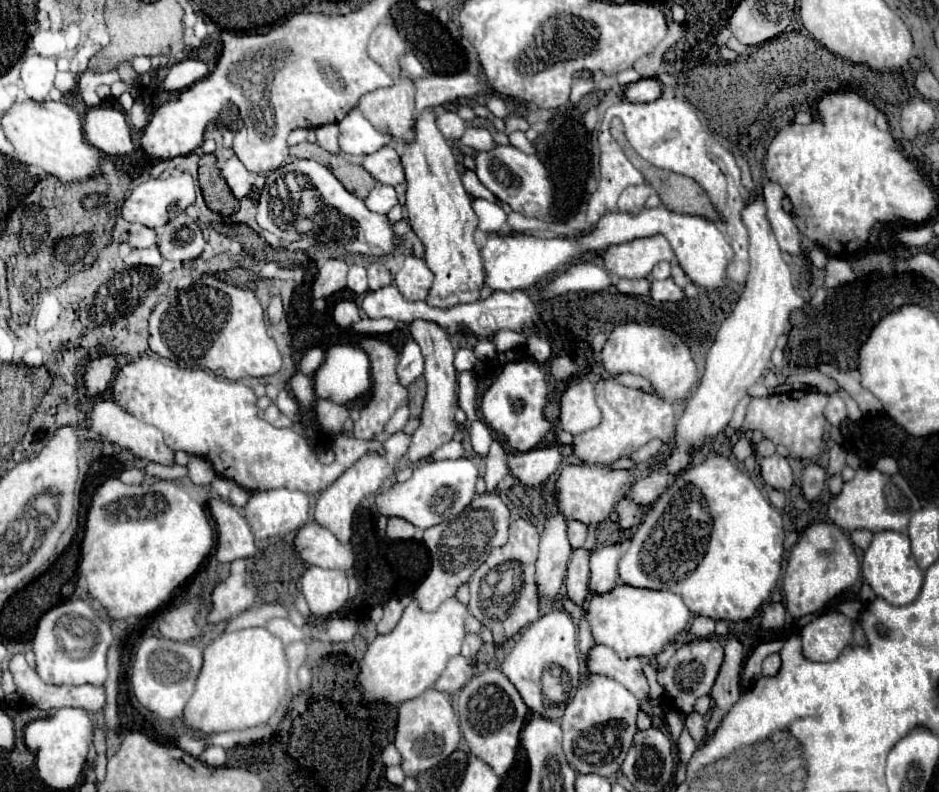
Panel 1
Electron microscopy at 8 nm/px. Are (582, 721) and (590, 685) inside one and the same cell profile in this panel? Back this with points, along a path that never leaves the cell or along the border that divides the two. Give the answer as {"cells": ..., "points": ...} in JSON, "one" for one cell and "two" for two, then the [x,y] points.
{"cells":"one","points":[[583,723]]}

